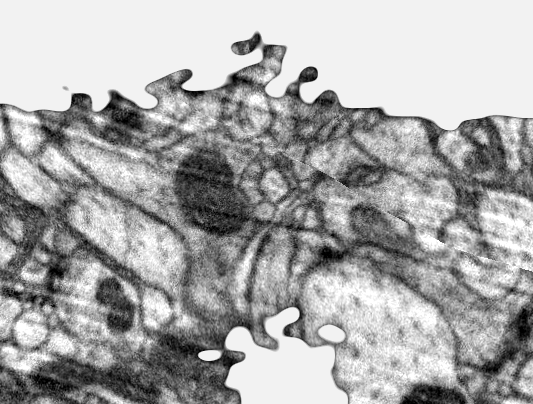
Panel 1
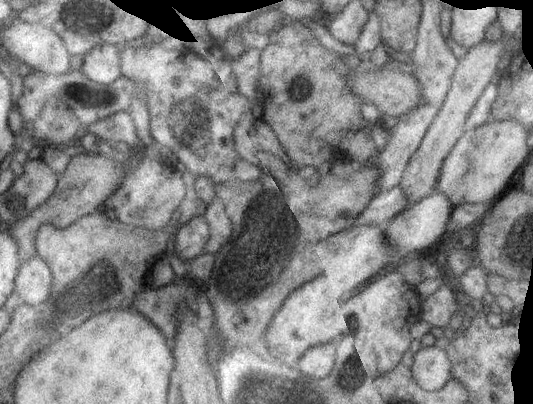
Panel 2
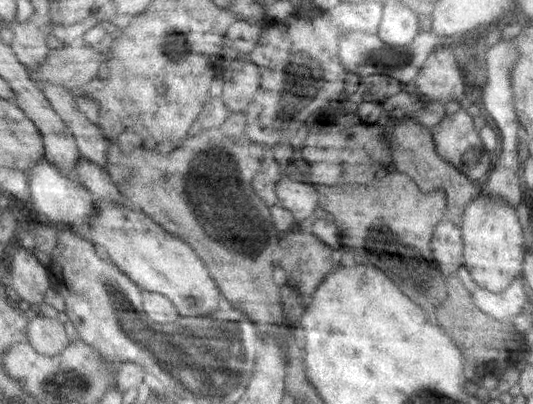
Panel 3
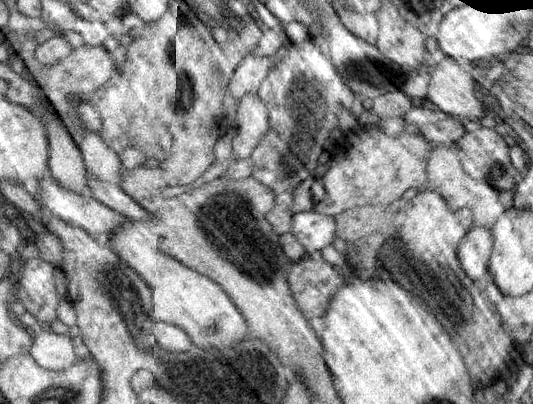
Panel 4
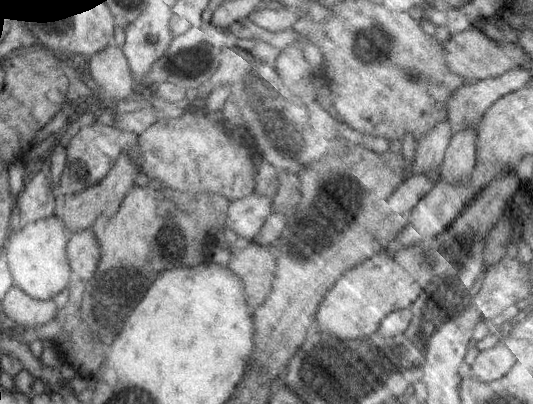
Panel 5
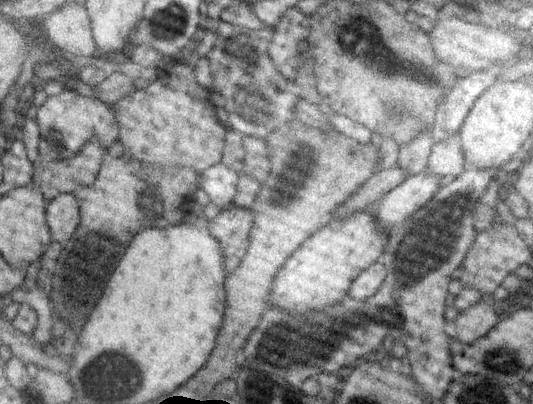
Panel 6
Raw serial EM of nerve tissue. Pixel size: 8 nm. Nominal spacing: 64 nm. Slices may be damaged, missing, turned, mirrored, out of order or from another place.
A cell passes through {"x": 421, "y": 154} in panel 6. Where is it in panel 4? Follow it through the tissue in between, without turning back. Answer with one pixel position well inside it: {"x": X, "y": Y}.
{"x": 99, "y": 162}

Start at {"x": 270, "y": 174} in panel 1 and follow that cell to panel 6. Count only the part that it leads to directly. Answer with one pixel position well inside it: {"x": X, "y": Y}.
{"x": 220, "y": 184}

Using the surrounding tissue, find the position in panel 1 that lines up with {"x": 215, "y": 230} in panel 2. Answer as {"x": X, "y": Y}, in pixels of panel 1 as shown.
{"x": 254, "y": 184}

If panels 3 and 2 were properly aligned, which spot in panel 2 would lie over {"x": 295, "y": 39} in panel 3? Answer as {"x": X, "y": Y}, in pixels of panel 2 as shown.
{"x": 205, "y": 88}

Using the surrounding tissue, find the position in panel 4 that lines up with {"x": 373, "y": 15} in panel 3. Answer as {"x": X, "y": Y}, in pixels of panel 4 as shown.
{"x": 371, "y": 27}

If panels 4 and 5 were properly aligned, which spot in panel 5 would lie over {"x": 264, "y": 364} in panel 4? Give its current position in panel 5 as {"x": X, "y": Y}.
{"x": 311, "y": 350}

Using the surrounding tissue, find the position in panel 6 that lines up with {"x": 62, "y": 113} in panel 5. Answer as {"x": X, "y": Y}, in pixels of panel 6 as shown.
{"x": 24, "y": 80}

